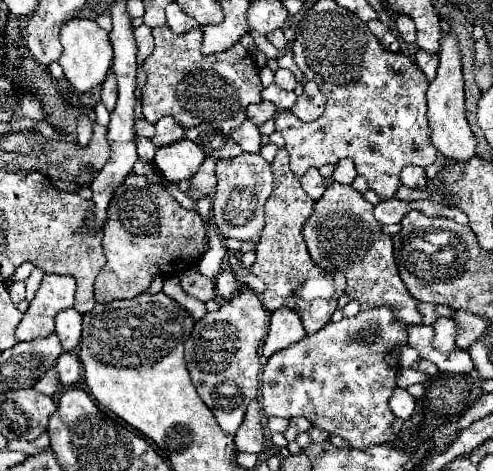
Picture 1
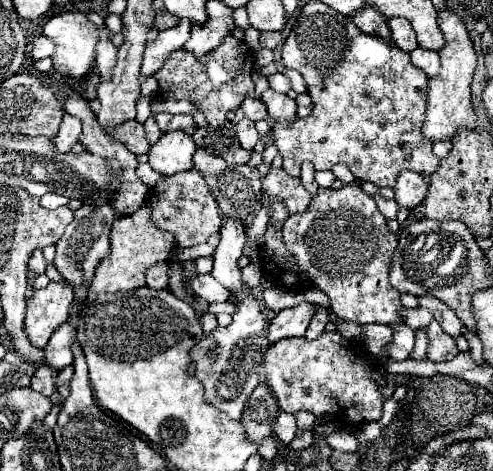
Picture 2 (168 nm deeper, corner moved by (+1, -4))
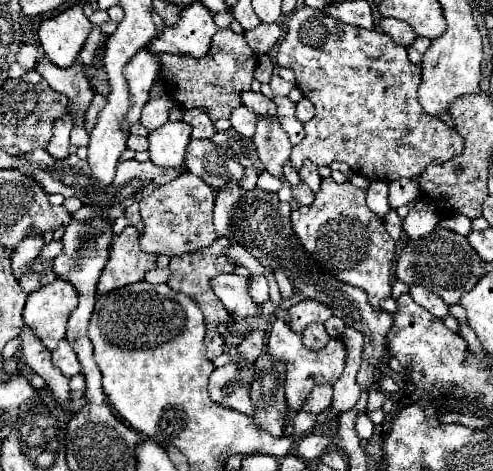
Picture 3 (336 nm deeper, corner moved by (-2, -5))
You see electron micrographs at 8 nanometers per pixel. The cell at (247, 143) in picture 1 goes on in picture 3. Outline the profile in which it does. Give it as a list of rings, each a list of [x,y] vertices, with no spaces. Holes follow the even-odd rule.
[[[240,104],[240,106],[232,112],[232,116],[230,116],[232,128],[238,130],[238,132],[240,132],[242,136],[246,136],[246,138],[252,138],[252,136],[254,136],[256,120],[258,120],[258,116],[256,116],[252,110],[248,110],[244,104]]]

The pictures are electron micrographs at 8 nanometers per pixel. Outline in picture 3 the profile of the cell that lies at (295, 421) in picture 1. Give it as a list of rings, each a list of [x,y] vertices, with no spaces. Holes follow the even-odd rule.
[[[316,384],[310,392],[308,402],[302,406],[306,412],[324,412],[332,402],[332,386],[330,384]]]

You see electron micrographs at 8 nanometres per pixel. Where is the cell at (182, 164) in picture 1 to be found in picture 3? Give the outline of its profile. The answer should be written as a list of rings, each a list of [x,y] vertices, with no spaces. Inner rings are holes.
[[[182,120],[166,122],[148,134],[150,160],[156,166],[178,168],[184,164],[184,152],[190,142],[190,126]]]

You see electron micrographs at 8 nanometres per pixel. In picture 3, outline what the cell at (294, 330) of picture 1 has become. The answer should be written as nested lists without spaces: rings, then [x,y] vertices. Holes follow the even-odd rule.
[[[302,300],[290,308],[290,328],[296,334],[302,334],[304,328],[312,322],[326,322],[332,316],[332,310],[318,300]]]

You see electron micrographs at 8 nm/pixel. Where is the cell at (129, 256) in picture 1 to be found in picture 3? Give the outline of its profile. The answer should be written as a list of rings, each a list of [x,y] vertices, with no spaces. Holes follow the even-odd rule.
[[[128,226],[112,240],[110,258],[98,280],[98,294],[106,294],[132,282],[140,282],[152,268],[156,268],[156,256],[140,250],[138,230]]]

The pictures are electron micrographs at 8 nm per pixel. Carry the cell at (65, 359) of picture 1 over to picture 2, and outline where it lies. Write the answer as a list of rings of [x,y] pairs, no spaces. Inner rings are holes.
[[[71,365],[57,373],[57,391],[59,391],[59,395],[63,399],[69,395],[69,381],[71,381],[71,377],[73,377],[73,367]]]

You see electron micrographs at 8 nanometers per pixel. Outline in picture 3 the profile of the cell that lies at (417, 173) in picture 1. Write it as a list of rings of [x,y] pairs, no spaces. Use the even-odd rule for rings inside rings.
[[[400,178],[390,182],[388,188],[388,202],[396,210],[398,206],[408,204],[410,200],[416,200],[420,196],[420,186],[416,178]]]

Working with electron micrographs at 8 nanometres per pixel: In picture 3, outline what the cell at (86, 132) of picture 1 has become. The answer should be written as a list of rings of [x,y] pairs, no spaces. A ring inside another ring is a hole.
[[[66,114],[60,120],[54,122],[54,130],[52,130],[52,140],[48,144],[48,152],[52,158],[56,160],[64,160],[68,156],[68,148],[70,148],[70,130],[72,130],[72,116]]]

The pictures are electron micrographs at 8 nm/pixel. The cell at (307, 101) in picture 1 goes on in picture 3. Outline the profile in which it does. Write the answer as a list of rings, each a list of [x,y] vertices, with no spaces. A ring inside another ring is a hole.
[[[302,98],[298,104],[296,104],[296,116],[300,122],[306,122],[308,118],[314,116],[314,108],[312,108],[312,102],[308,98]]]

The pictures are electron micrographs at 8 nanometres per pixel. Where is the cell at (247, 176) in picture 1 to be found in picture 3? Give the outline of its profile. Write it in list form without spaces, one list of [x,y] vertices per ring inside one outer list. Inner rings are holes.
[[[190,140],[184,156],[186,168],[200,176],[208,186],[222,188],[228,180],[242,180],[244,168],[234,160],[224,160],[216,154],[212,140]]]

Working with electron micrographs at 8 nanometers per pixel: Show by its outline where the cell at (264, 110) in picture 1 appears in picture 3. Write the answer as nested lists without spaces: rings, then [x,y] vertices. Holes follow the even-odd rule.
[[[252,90],[242,92],[242,104],[248,106],[256,116],[266,116],[266,118],[276,116],[276,104],[260,92],[252,92]]]

